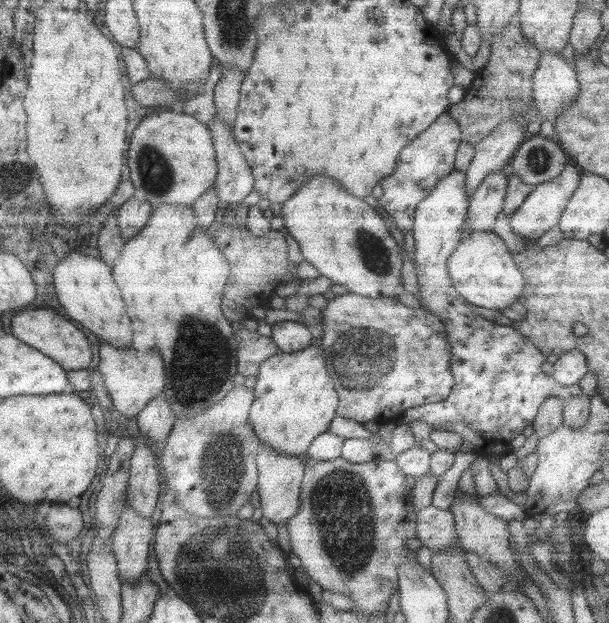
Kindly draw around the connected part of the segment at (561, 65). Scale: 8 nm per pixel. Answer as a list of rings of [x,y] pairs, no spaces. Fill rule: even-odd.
[[[539,52],[538,66],[532,73],[531,99],[538,111],[538,120],[554,120],[554,117],[568,109],[574,101],[574,95],[578,90],[576,73],[571,64],[566,63],[559,53]]]

